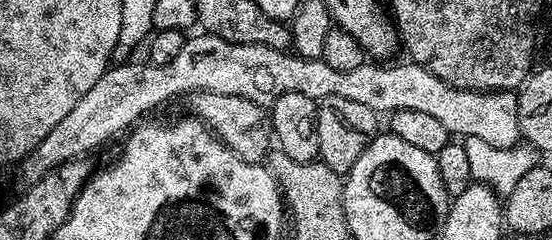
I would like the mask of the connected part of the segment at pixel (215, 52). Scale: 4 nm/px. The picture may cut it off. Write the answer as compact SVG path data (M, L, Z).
M212 34L200 35L190 35L178 57L166 64L144 62L109 67L79 100L75 110L20 161L26 181L41 180L69 160L88 157L88 152L103 147L120 132L128 133L145 118L140 116L155 111L160 104L184 92L238 96L253 106L272 105L283 94L307 94L307 98L318 102L338 96L351 98L351 102L363 102L363 106L378 114L389 114L399 108L423 110L423 114L432 114L457 138L483 138L493 146L507 148L522 139L517 118L518 97L509 90L476 92L470 88L456 88L412 62L397 64L394 68L388 68L385 62L366 62L359 70L331 70L323 59L304 60L292 51L280 52L266 44L236 44Z

